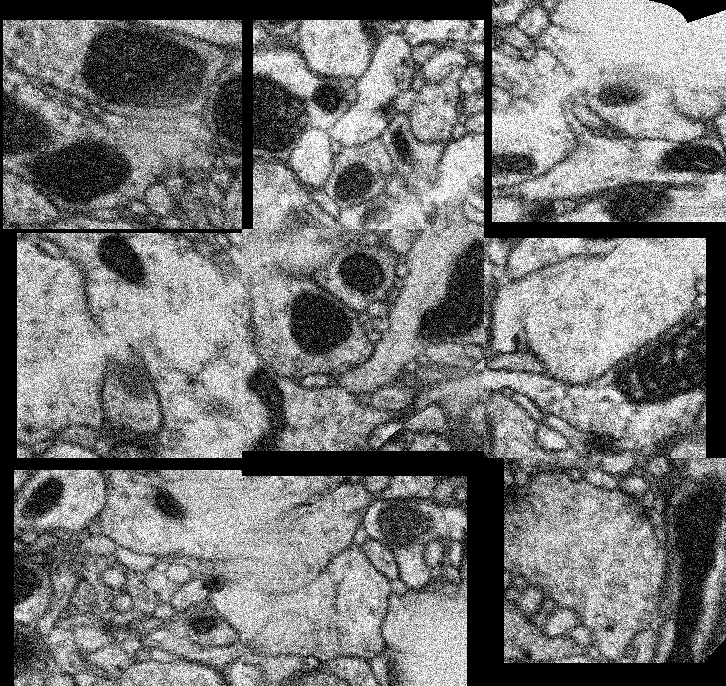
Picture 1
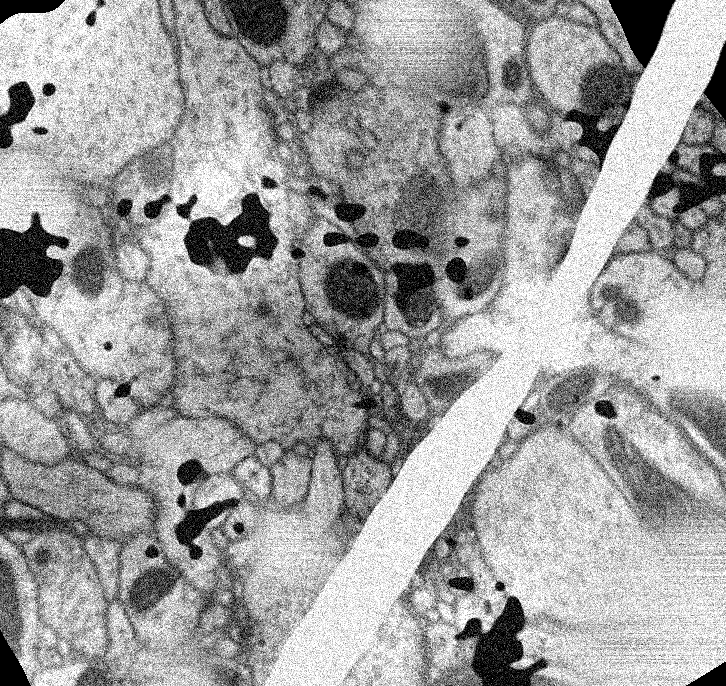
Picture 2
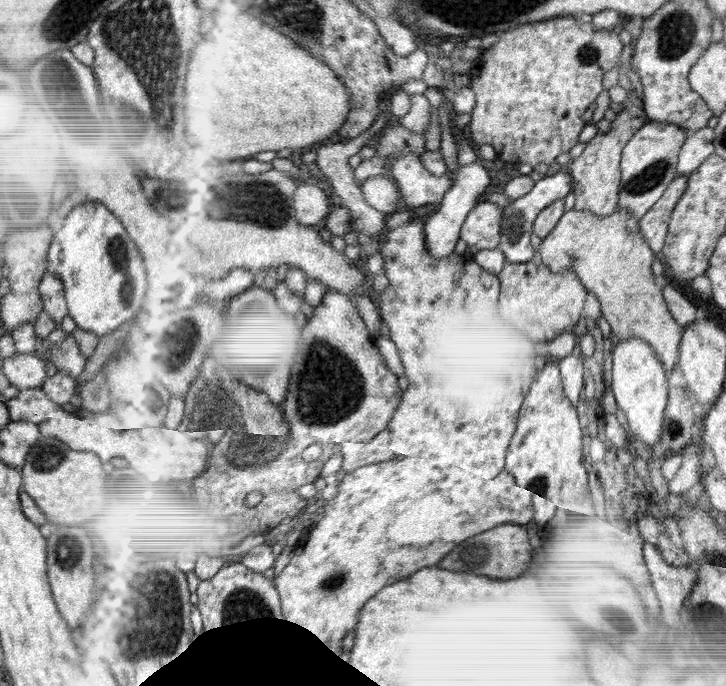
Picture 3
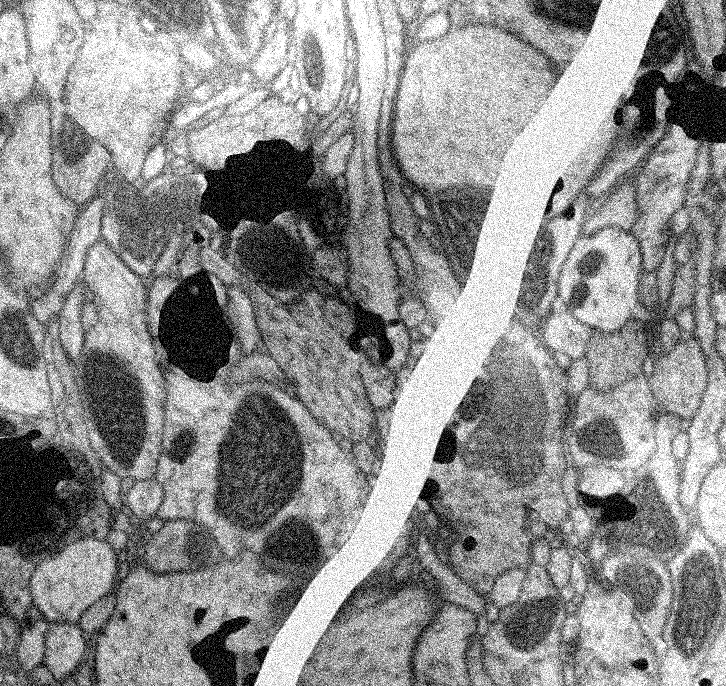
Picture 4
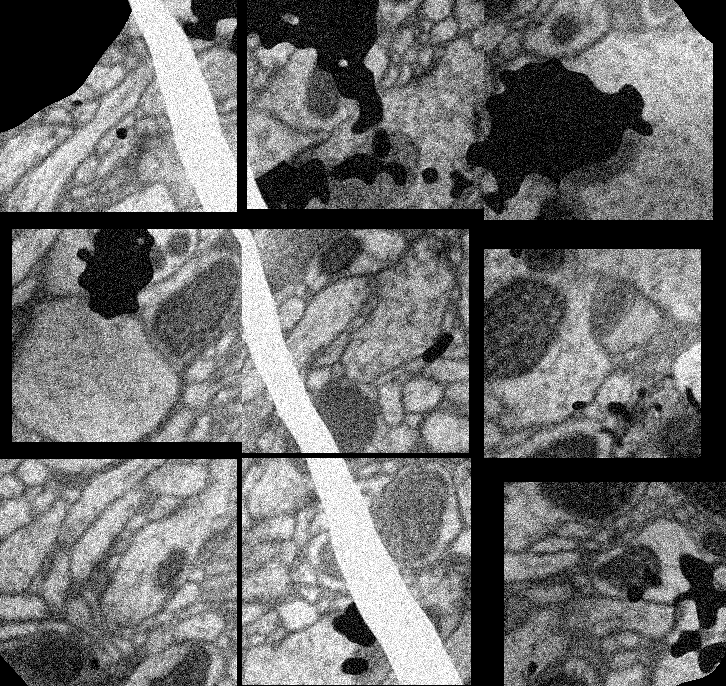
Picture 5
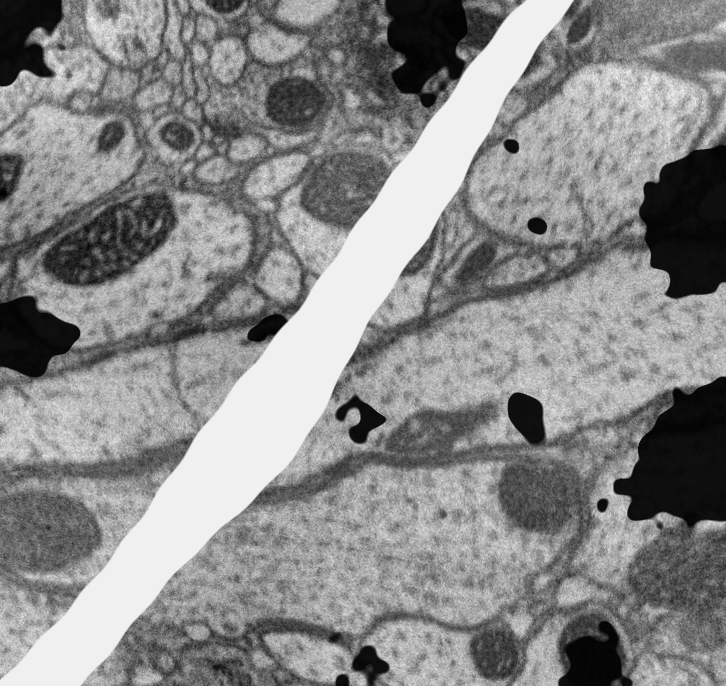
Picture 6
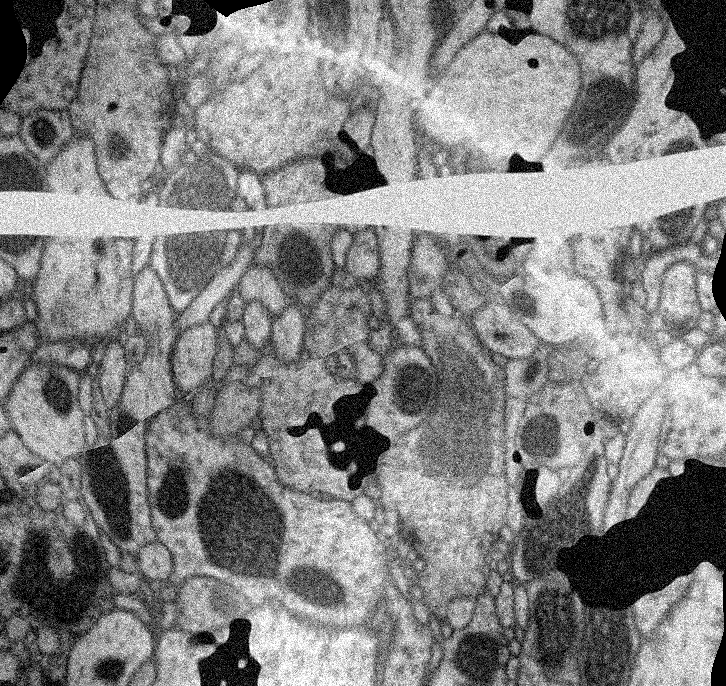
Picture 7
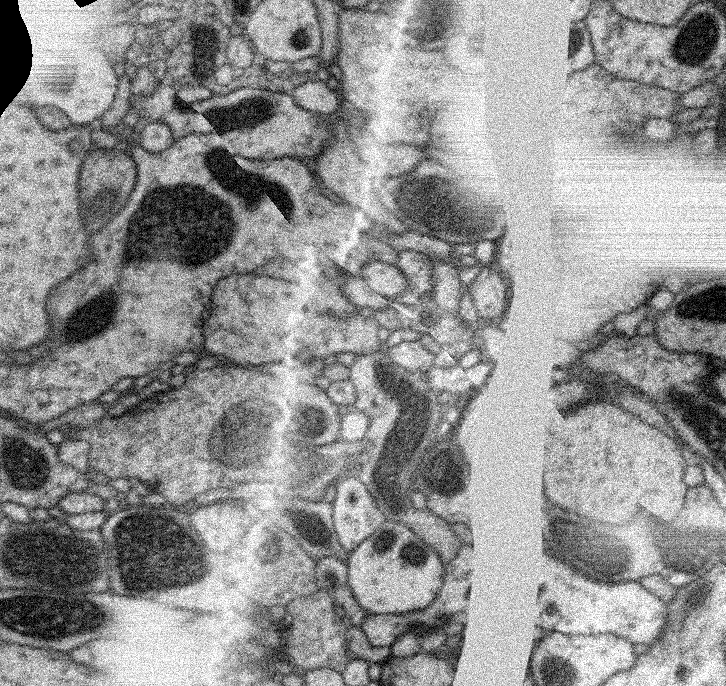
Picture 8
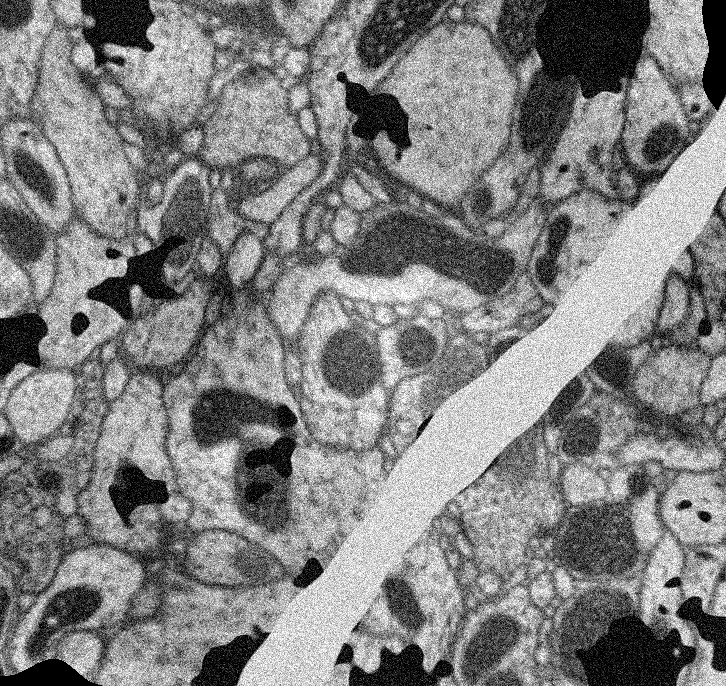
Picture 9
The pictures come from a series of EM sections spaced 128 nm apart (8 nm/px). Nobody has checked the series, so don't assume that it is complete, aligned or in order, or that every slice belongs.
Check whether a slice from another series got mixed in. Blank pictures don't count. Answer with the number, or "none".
6

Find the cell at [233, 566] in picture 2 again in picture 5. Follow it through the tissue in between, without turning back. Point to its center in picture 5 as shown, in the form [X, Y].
[410, 526]

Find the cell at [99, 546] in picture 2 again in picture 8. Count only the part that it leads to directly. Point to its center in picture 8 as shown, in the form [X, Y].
[435, 8]

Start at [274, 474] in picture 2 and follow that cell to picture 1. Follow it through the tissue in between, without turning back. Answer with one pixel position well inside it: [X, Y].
[410, 480]

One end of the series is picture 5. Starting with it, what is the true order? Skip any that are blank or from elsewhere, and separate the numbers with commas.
5, 4, 7, 8, 9, 1, 3, 2

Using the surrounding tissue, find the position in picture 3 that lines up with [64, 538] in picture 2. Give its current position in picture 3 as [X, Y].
[667, 264]

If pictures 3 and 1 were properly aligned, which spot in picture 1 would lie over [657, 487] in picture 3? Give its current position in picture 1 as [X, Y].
[125, 621]

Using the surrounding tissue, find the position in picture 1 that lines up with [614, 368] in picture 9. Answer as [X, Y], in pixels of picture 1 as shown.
[419, 170]

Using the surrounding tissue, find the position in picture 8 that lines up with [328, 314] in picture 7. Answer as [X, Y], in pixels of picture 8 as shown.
[354, 321]

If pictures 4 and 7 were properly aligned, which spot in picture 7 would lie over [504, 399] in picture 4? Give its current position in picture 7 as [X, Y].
[449, 392]

